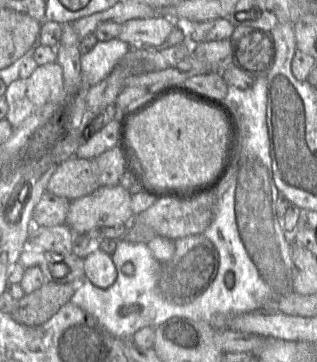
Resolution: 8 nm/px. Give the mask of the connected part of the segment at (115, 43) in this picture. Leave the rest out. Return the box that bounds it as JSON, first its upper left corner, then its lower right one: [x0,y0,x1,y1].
[80,38,130,87]

